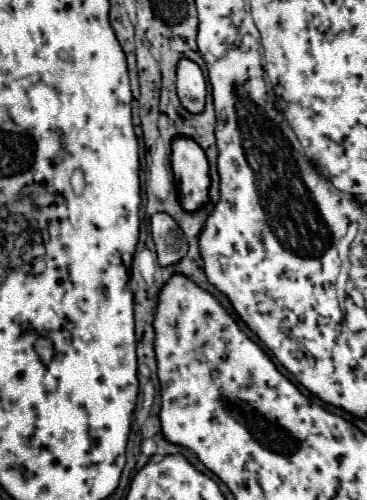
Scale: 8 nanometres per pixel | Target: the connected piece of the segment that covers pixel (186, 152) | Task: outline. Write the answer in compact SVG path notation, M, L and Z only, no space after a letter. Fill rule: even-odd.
M177 137L173 141L173 175L179 191L181 207L185 211L197 211L209 201L209 163L203 149L187 137Z

